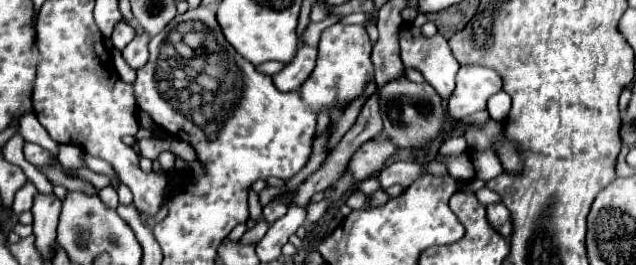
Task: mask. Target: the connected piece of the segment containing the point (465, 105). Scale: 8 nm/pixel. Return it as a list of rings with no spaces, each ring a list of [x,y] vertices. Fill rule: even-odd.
[[[461,66],[457,74],[457,88],[449,98],[449,116],[459,120],[473,112],[485,110],[489,96],[503,88],[503,78],[493,68],[487,66]]]

